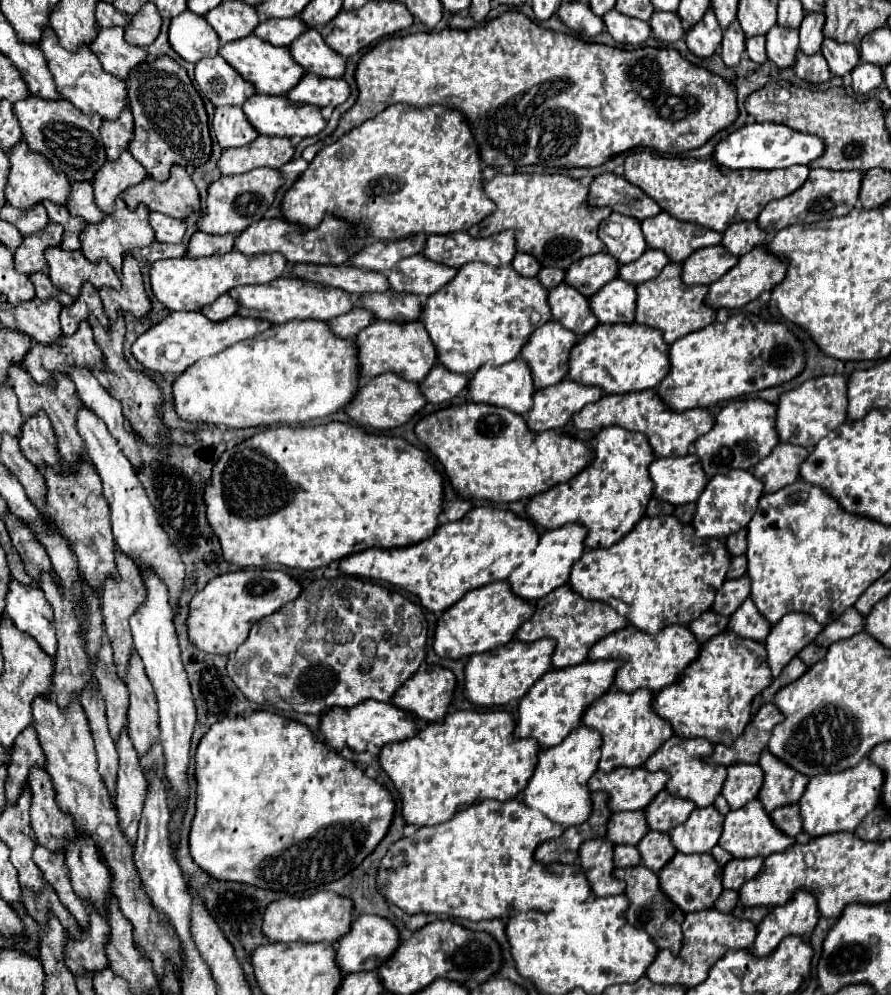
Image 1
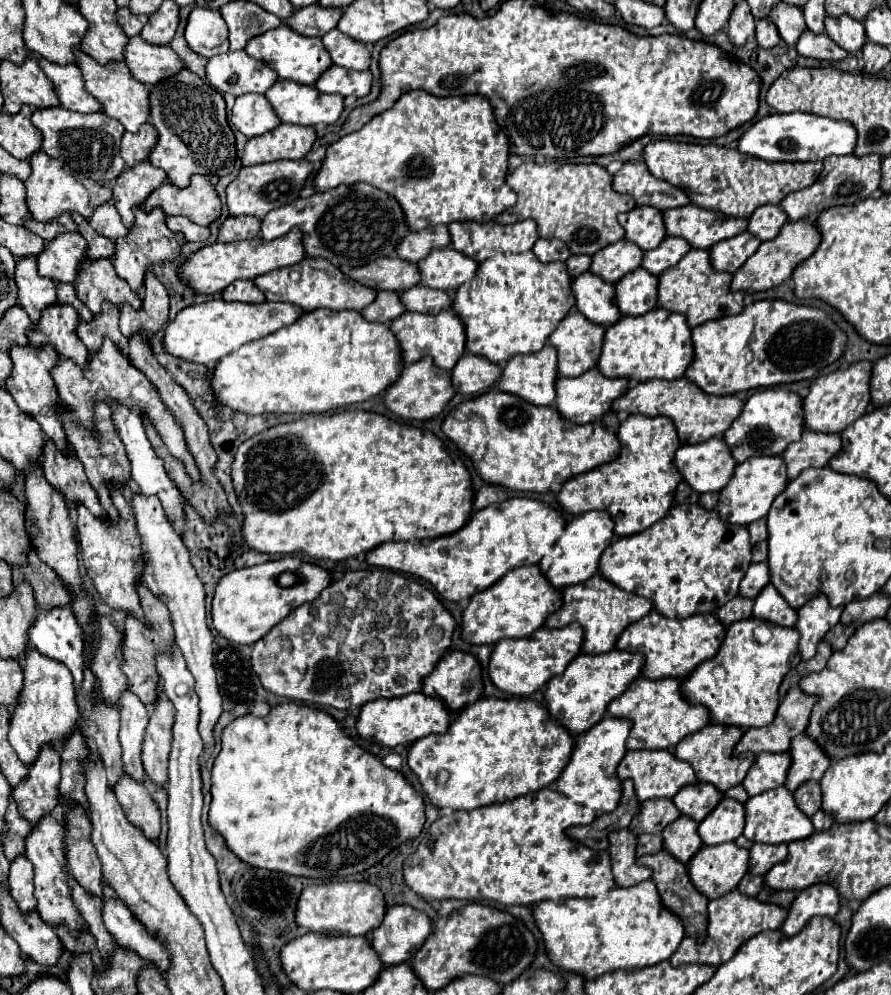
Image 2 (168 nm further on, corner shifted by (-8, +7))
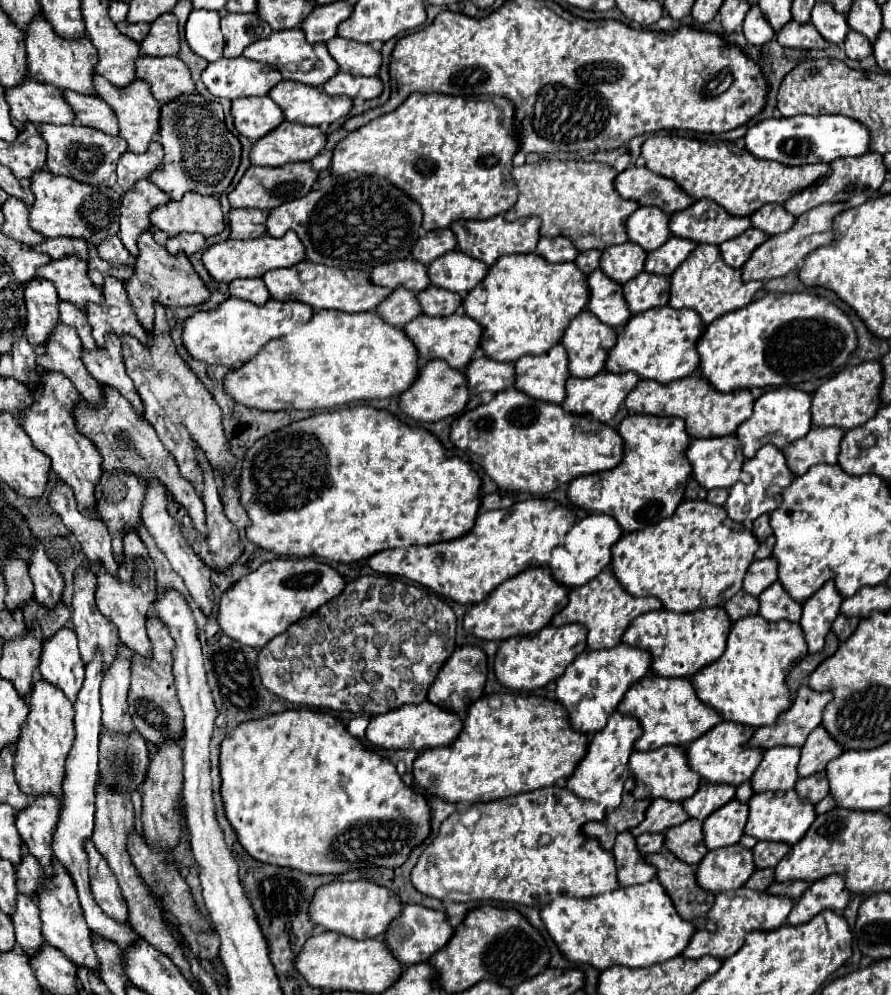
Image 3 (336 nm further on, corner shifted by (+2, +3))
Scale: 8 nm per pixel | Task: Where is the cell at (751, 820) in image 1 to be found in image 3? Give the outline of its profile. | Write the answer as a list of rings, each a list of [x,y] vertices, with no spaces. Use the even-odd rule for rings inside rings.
[[[795,790],[787,792],[759,792],[753,794],[749,800],[749,822],[745,826],[745,834],[757,840],[773,840],[773,842],[787,842],[795,844],[799,838],[805,836],[809,826],[815,820],[815,806],[809,800],[799,798]]]

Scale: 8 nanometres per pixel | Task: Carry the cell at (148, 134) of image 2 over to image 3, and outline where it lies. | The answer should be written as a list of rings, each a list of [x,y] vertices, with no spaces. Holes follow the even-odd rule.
[[[159,142],[151,144],[145,154],[131,154],[125,152],[117,166],[119,186],[127,192],[135,188],[135,182],[149,178],[149,174],[163,162],[163,146]]]

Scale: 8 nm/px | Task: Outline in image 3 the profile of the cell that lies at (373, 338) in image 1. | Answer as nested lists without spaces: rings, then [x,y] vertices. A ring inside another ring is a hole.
[[[455,312],[453,316],[447,316],[447,318],[433,318],[433,316],[421,314],[405,326],[405,332],[419,348],[421,358],[427,358],[427,360],[439,358],[439,360],[445,360],[447,364],[451,364],[451,368],[463,370],[471,362],[475,350],[481,344],[483,326],[477,324],[473,318],[469,318],[463,312]]]

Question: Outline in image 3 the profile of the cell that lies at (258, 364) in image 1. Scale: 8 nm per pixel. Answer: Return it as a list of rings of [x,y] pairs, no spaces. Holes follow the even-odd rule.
[[[319,310],[313,318],[279,340],[271,340],[255,360],[229,372],[225,378],[225,392],[235,396],[241,404],[251,404],[259,410],[331,410],[349,402],[363,402],[373,398],[393,398],[409,390],[419,376],[419,352],[407,338],[403,328],[387,324],[375,310],[347,314],[339,310]]]

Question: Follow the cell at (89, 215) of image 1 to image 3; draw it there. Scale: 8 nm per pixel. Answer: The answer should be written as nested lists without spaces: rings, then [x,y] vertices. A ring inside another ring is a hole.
[[[117,236],[107,240],[107,244],[101,244],[97,248],[97,252],[103,260],[109,260],[111,264],[127,264],[129,262],[129,252]]]

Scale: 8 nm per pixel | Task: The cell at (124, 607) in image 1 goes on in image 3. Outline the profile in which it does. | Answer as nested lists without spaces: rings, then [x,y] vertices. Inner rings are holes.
[[[147,620],[147,632],[153,644],[153,656],[151,660],[143,656],[133,656],[131,666],[131,692],[129,692],[129,708],[133,716],[135,728],[155,746],[161,746],[163,740],[181,740],[183,734],[183,710],[179,706],[175,684],[173,684],[173,656],[171,648],[175,648],[175,642],[169,634],[169,628],[161,620]]]

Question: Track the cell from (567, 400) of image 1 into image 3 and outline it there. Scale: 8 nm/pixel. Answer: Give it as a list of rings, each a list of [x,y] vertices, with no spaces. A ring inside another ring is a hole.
[[[601,372],[593,378],[571,378],[567,382],[567,398],[561,404],[565,412],[571,414],[581,414],[581,416],[589,416],[593,420],[601,420],[601,422],[609,422],[619,406],[625,402],[627,394],[639,384],[639,376],[635,372],[625,372],[623,376],[615,376],[611,372]]]

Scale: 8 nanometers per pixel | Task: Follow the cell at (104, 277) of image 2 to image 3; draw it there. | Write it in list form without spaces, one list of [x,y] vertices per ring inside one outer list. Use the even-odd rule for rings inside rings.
[[[107,280],[107,288],[103,288],[103,294],[105,304],[87,304],[87,320],[93,326],[93,338],[97,346],[105,346],[107,334],[115,334],[119,338],[133,336],[139,342],[147,342],[147,332],[135,316],[123,282]]]

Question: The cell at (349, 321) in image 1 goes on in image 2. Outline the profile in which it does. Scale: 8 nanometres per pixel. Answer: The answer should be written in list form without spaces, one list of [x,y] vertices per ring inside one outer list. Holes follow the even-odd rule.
[[[377,292],[377,298],[373,304],[361,310],[361,316],[369,322],[389,324],[393,318],[397,318],[401,312],[405,312],[403,304],[399,302],[399,294],[395,292]]]

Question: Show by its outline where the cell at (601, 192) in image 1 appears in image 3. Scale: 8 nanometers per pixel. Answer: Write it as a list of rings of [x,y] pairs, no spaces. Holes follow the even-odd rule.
[[[631,166],[621,172],[615,182],[615,188],[623,198],[637,200],[641,206],[657,206],[665,214],[675,214],[695,202],[677,186],[675,180],[659,176],[647,166]]]

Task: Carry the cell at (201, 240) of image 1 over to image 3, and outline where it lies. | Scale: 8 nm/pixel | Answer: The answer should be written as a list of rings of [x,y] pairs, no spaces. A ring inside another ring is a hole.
[[[231,208],[229,214],[229,226],[231,226],[231,236],[229,238],[259,238],[267,232],[267,216],[269,210],[251,210],[251,208]]]

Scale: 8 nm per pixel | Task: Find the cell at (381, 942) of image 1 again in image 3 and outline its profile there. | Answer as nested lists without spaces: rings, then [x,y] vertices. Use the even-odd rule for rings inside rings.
[[[409,904],[403,908],[401,916],[395,918],[387,930],[385,942],[387,946],[393,950],[395,958],[405,964],[419,964],[419,962],[427,962],[429,956],[433,956],[435,952],[439,952],[451,938],[453,938],[455,928],[447,922],[447,914],[441,910],[431,910],[419,904]]]

